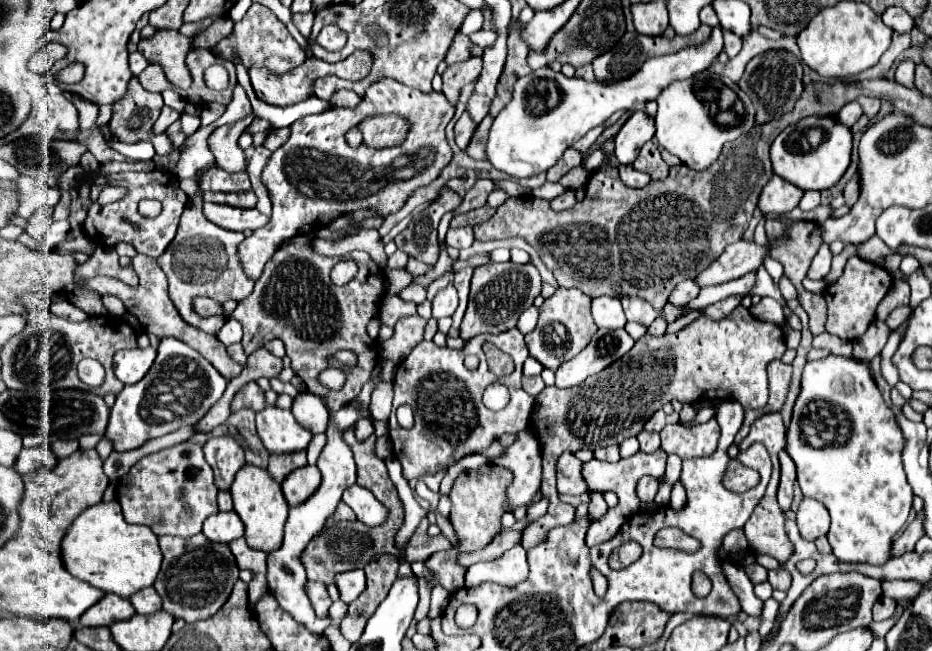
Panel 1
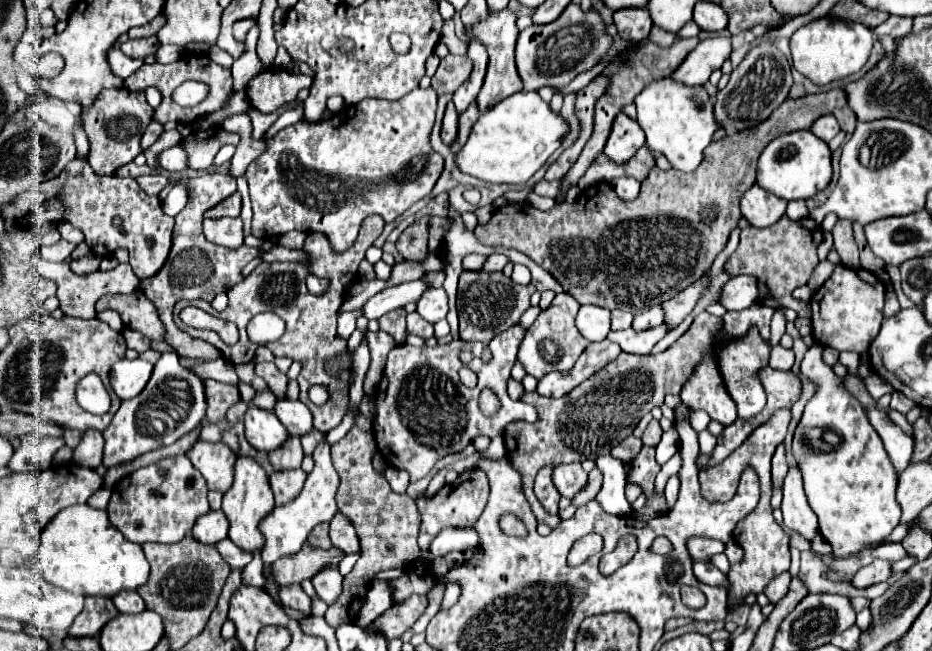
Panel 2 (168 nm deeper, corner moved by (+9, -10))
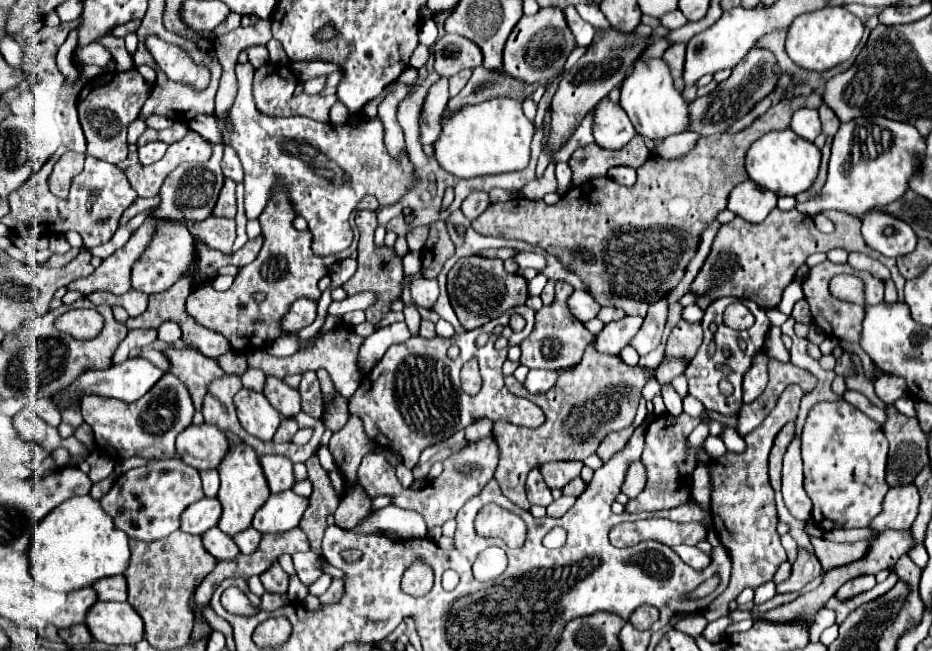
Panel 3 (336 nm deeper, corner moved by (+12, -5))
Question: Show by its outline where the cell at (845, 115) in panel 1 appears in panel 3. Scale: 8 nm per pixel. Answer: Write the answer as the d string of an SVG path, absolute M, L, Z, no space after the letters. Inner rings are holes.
M797 109L791 117L791 125L789 129L793 129L799 137L813 141L819 133L821 133L821 121L815 109Z

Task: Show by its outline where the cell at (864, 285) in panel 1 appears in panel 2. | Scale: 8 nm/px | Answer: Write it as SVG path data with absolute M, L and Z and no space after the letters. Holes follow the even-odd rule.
M838 266L834 274L816 290L810 300L812 306L812 336L814 342L836 350L866 352L870 342L878 336L884 308L884 284L876 274L862 268Z

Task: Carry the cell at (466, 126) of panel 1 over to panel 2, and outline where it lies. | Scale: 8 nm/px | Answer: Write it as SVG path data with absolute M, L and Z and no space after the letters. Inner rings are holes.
M450 102L444 114L444 124L442 124L442 140L450 146L458 138L458 112L454 104Z

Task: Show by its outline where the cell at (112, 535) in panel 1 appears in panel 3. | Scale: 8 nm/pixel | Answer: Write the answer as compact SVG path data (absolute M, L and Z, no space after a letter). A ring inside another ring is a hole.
M77 495L57 505L43 521L39 521L31 547L31 577L51 591L75 591L93 585L99 577L119 575L129 565L129 537L113 525L101 503L91 495Z

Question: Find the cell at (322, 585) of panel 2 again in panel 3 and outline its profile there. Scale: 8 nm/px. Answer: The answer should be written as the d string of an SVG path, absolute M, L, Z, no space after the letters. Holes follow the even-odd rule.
M305 551L305 553L295 553L291 557L293 557L295 573L301 579L301 583L309 585L309 583L313 583L321 575L321 569L317 567L321 563L321 557L319 555L315 555L311 551Z

